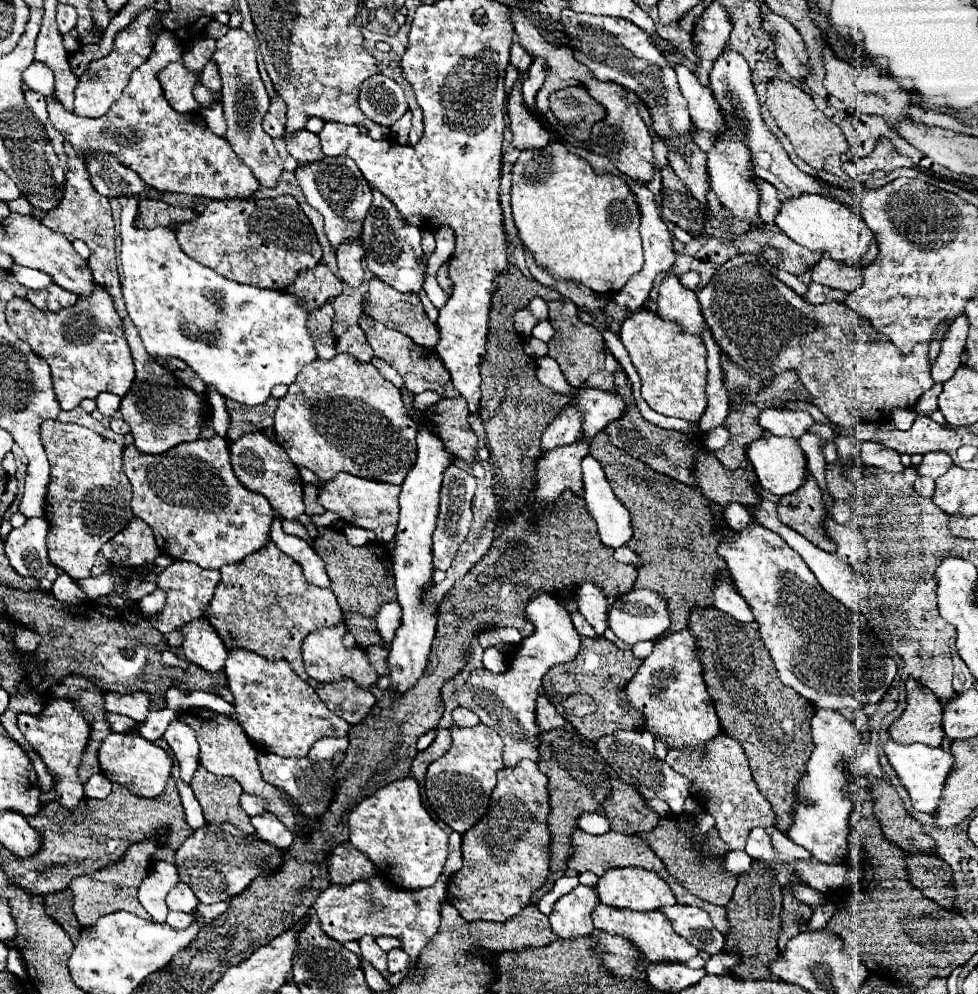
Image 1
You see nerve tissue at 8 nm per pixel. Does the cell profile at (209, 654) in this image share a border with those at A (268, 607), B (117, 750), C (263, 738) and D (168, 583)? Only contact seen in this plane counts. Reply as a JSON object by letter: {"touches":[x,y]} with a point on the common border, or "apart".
{"A":{"touches":[216,633]},"B":"apart","C":{"touches":[226,659]},"D":{"touches":[190,621]}}

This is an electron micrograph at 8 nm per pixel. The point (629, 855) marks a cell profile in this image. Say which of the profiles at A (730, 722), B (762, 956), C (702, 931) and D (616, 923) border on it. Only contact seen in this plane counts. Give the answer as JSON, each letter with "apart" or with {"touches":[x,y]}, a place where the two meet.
{"A":"apart","B":{"touches":[726,920]},"C":{"touches":[706,912]},"D":"apart"}

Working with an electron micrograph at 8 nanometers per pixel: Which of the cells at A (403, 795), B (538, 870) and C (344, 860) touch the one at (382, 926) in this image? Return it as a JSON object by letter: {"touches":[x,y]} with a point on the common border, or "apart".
{"A":{"touches":[406,889]},"B":{"touches":[447,888]},"C":{"touches":[353,881]}}

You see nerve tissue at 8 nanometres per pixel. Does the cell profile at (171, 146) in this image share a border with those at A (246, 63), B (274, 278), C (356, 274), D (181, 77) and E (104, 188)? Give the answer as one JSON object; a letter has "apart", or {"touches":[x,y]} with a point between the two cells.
{"A":{"touches":[242,161]},"B":{"touches":[230,198]},"C":"apart","D":{"touches":[163,91]},"E":{"touches":[120,163]}}

